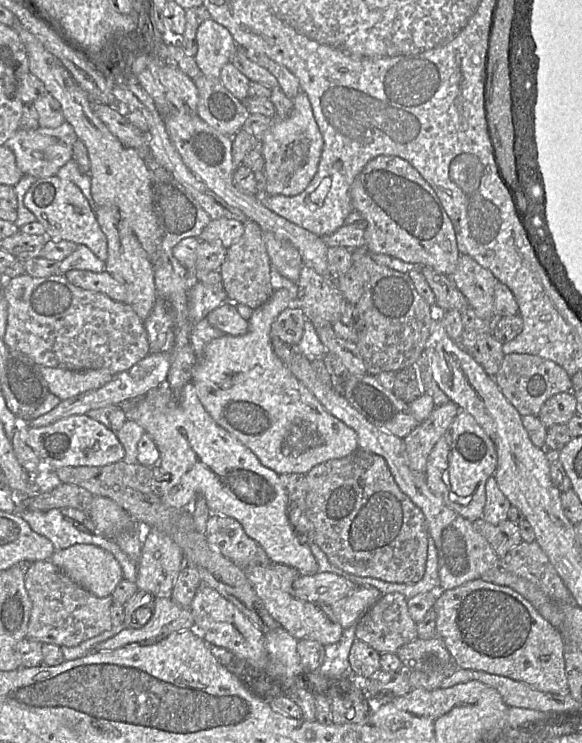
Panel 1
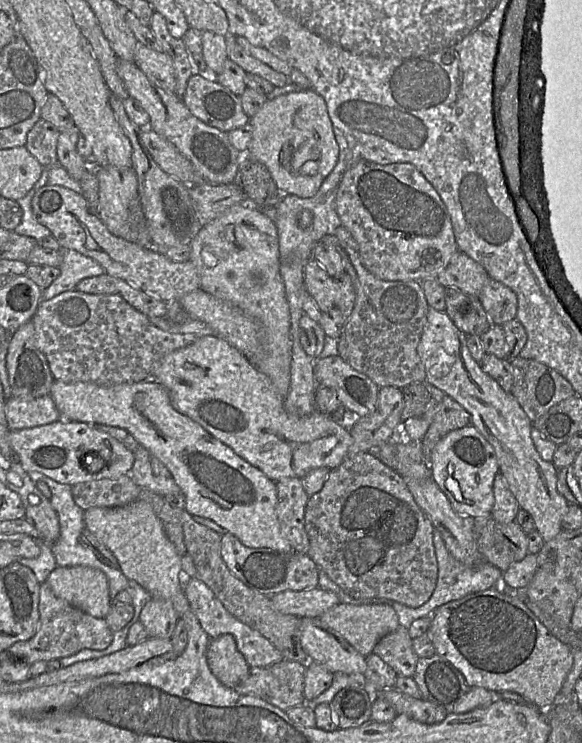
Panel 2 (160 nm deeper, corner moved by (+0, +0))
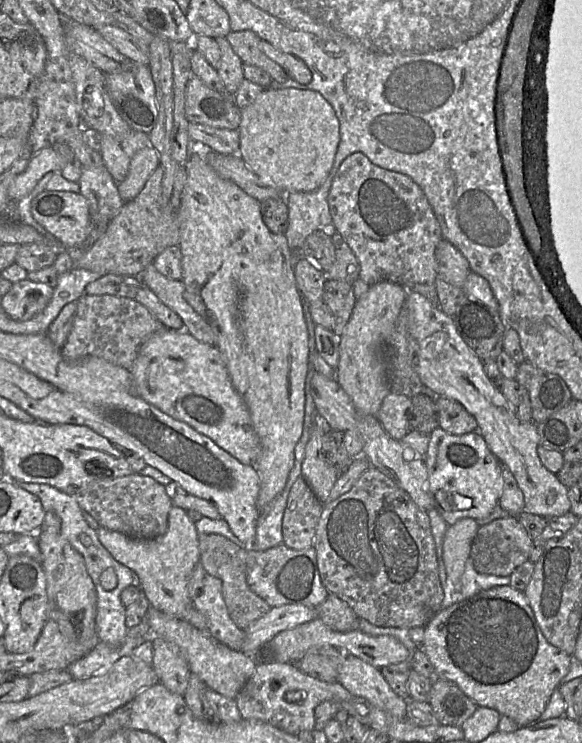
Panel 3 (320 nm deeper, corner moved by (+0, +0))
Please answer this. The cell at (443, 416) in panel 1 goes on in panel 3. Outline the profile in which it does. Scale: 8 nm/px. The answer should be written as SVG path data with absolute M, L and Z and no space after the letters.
M445 397L435 400L439 427L452 435L463 435L478 430L475 418L457 401Z

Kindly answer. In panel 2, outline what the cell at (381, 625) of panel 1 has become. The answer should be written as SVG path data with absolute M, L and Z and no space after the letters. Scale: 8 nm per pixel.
M399 625L377 642L373 653L393 668L397 675L413 678L419 657L413 649L412 640L408 629Z

